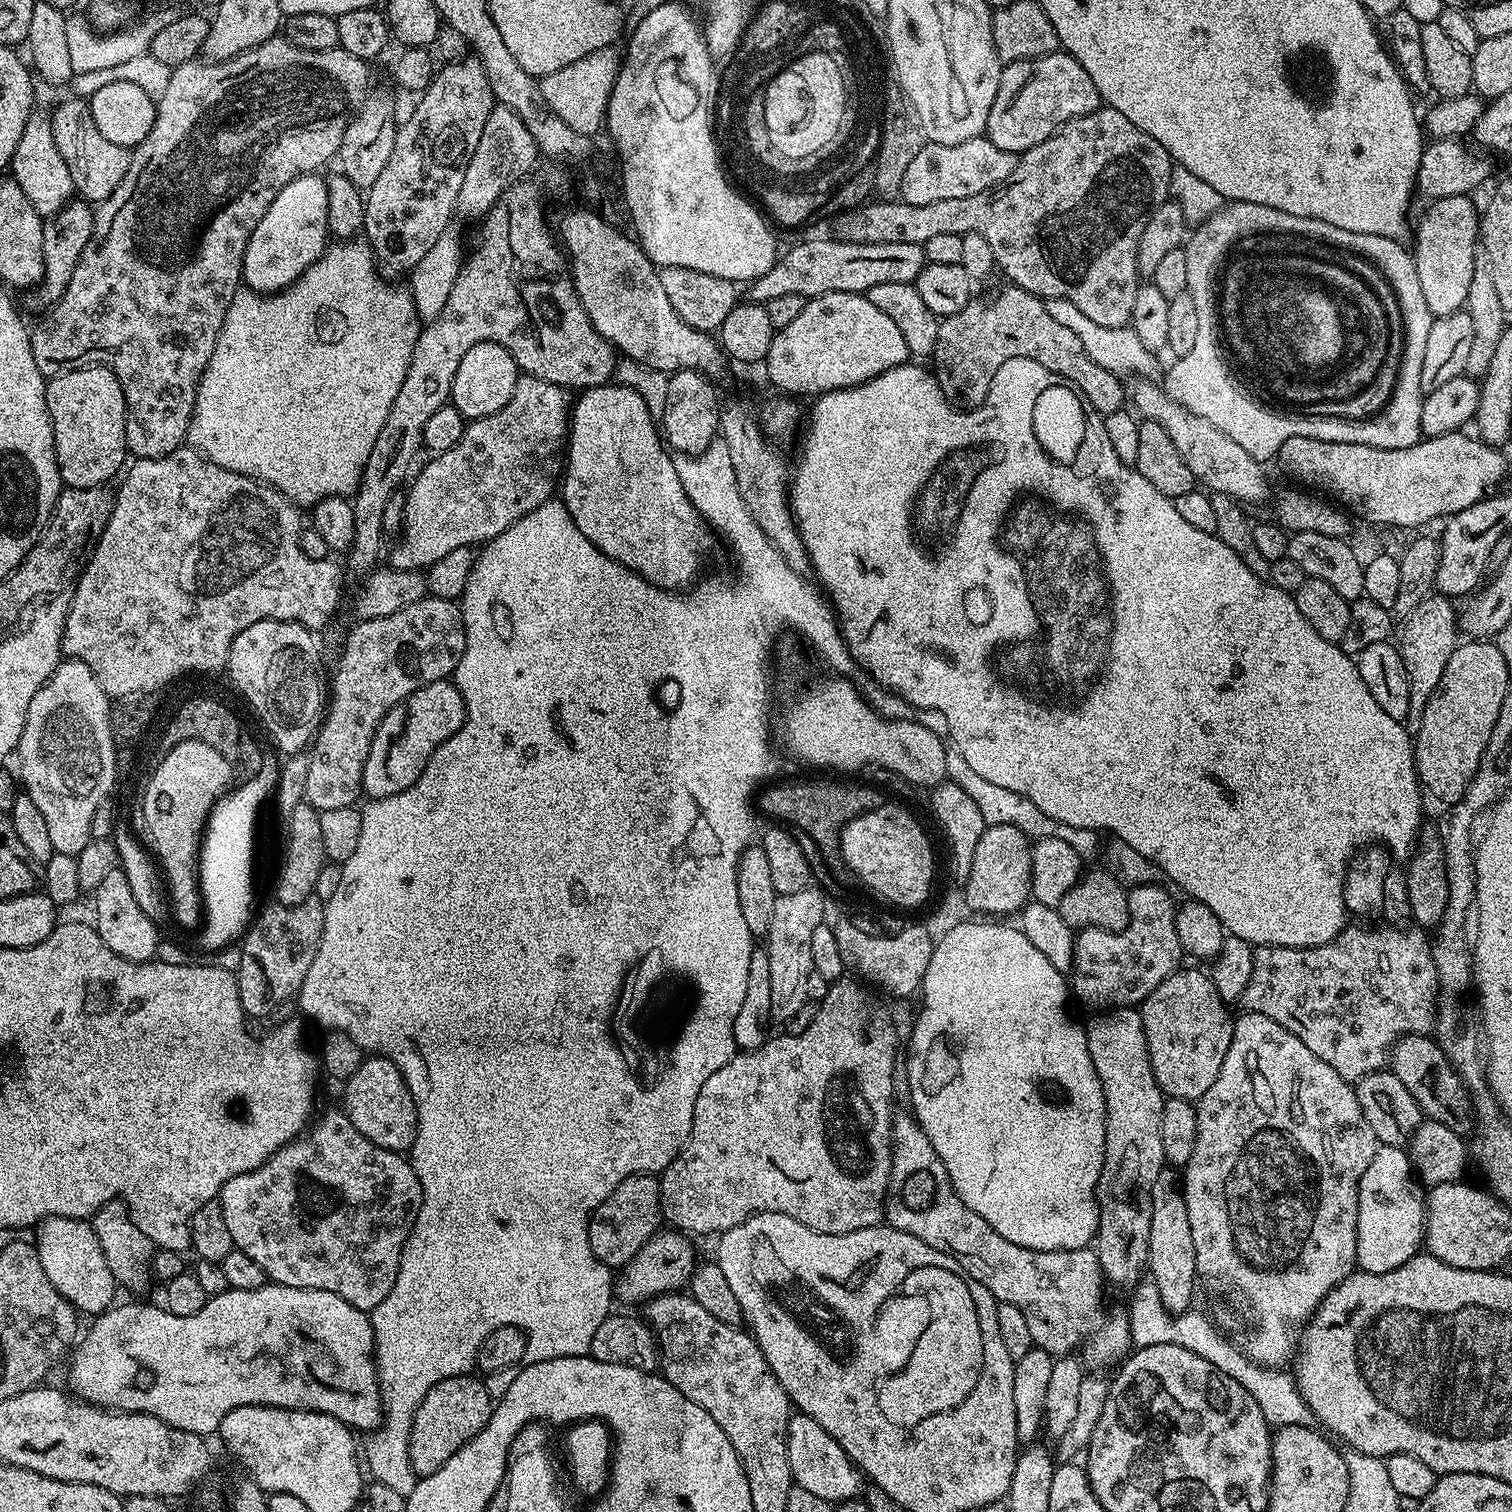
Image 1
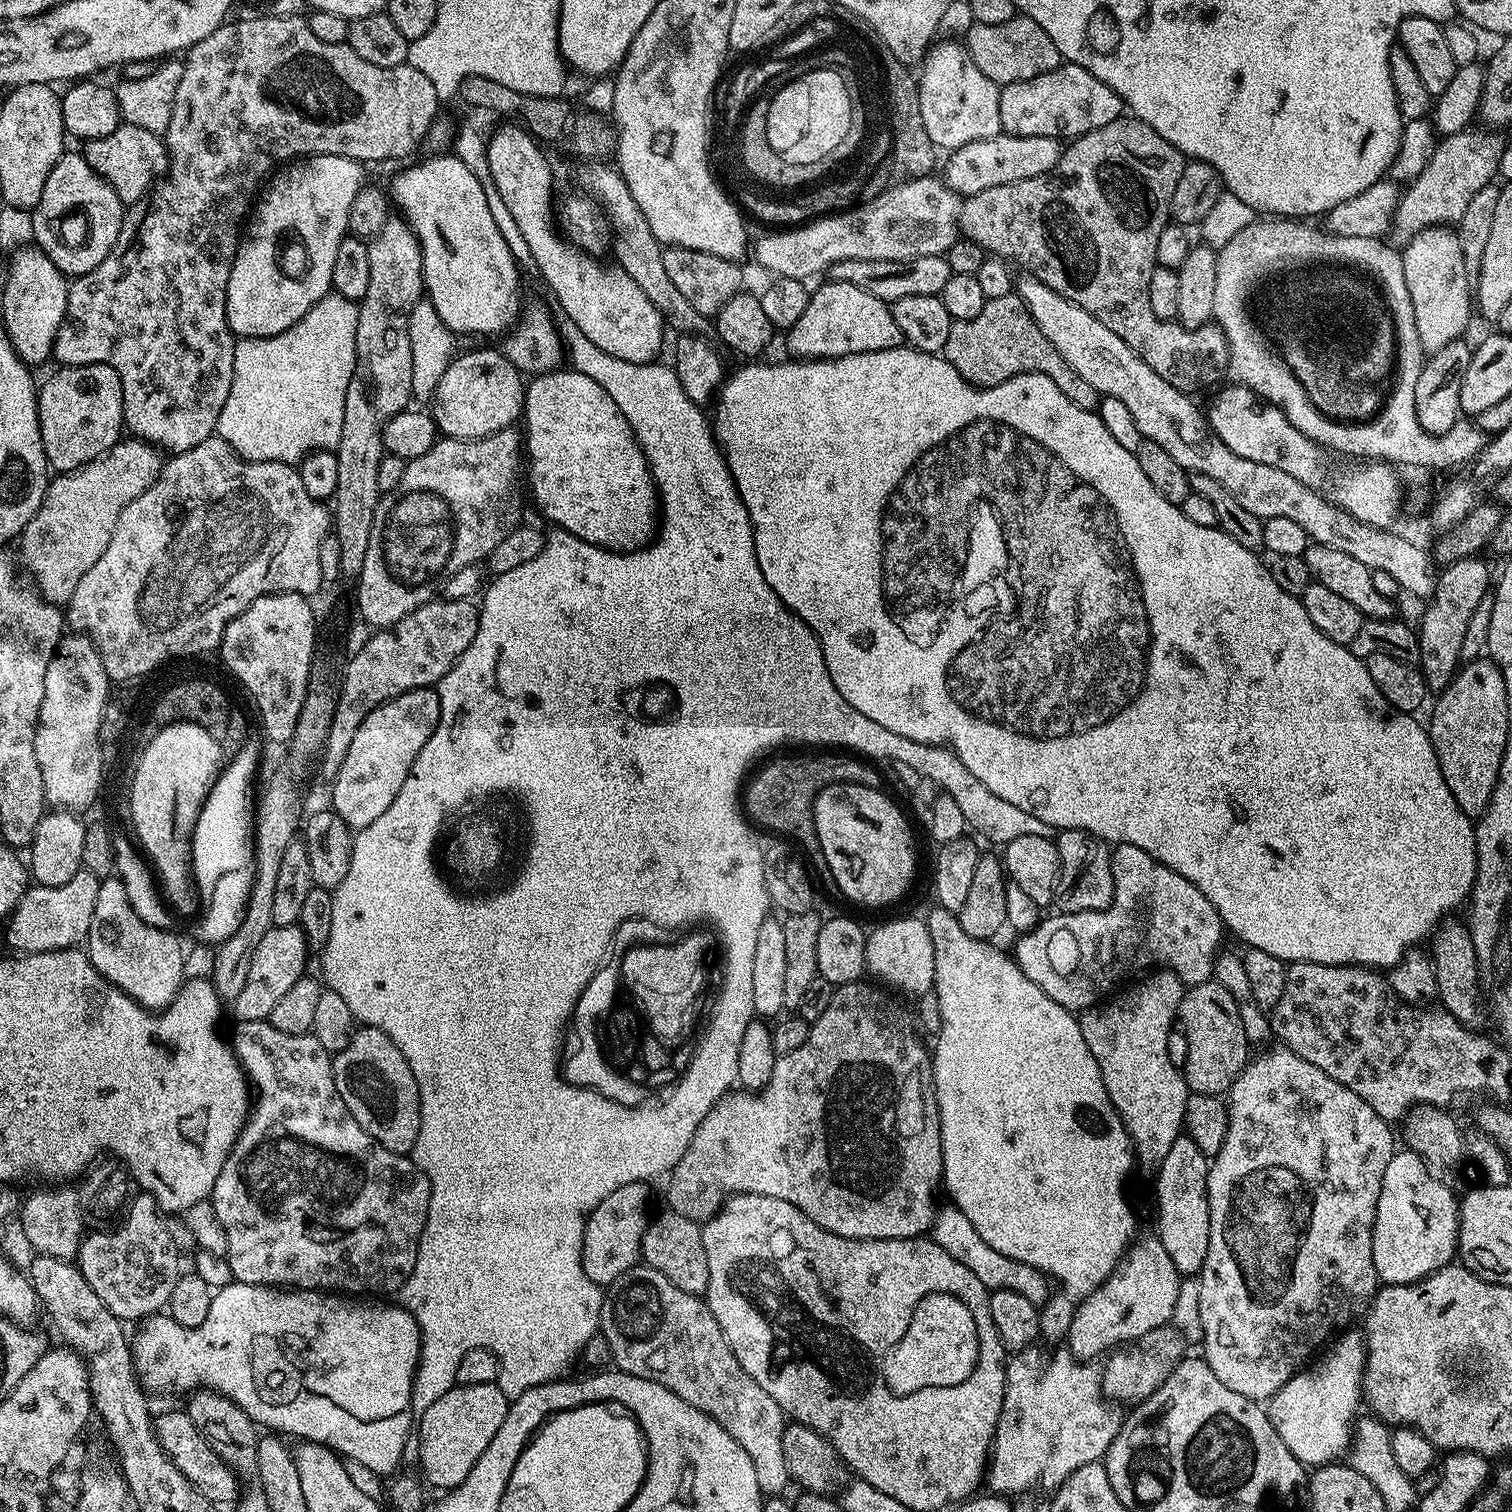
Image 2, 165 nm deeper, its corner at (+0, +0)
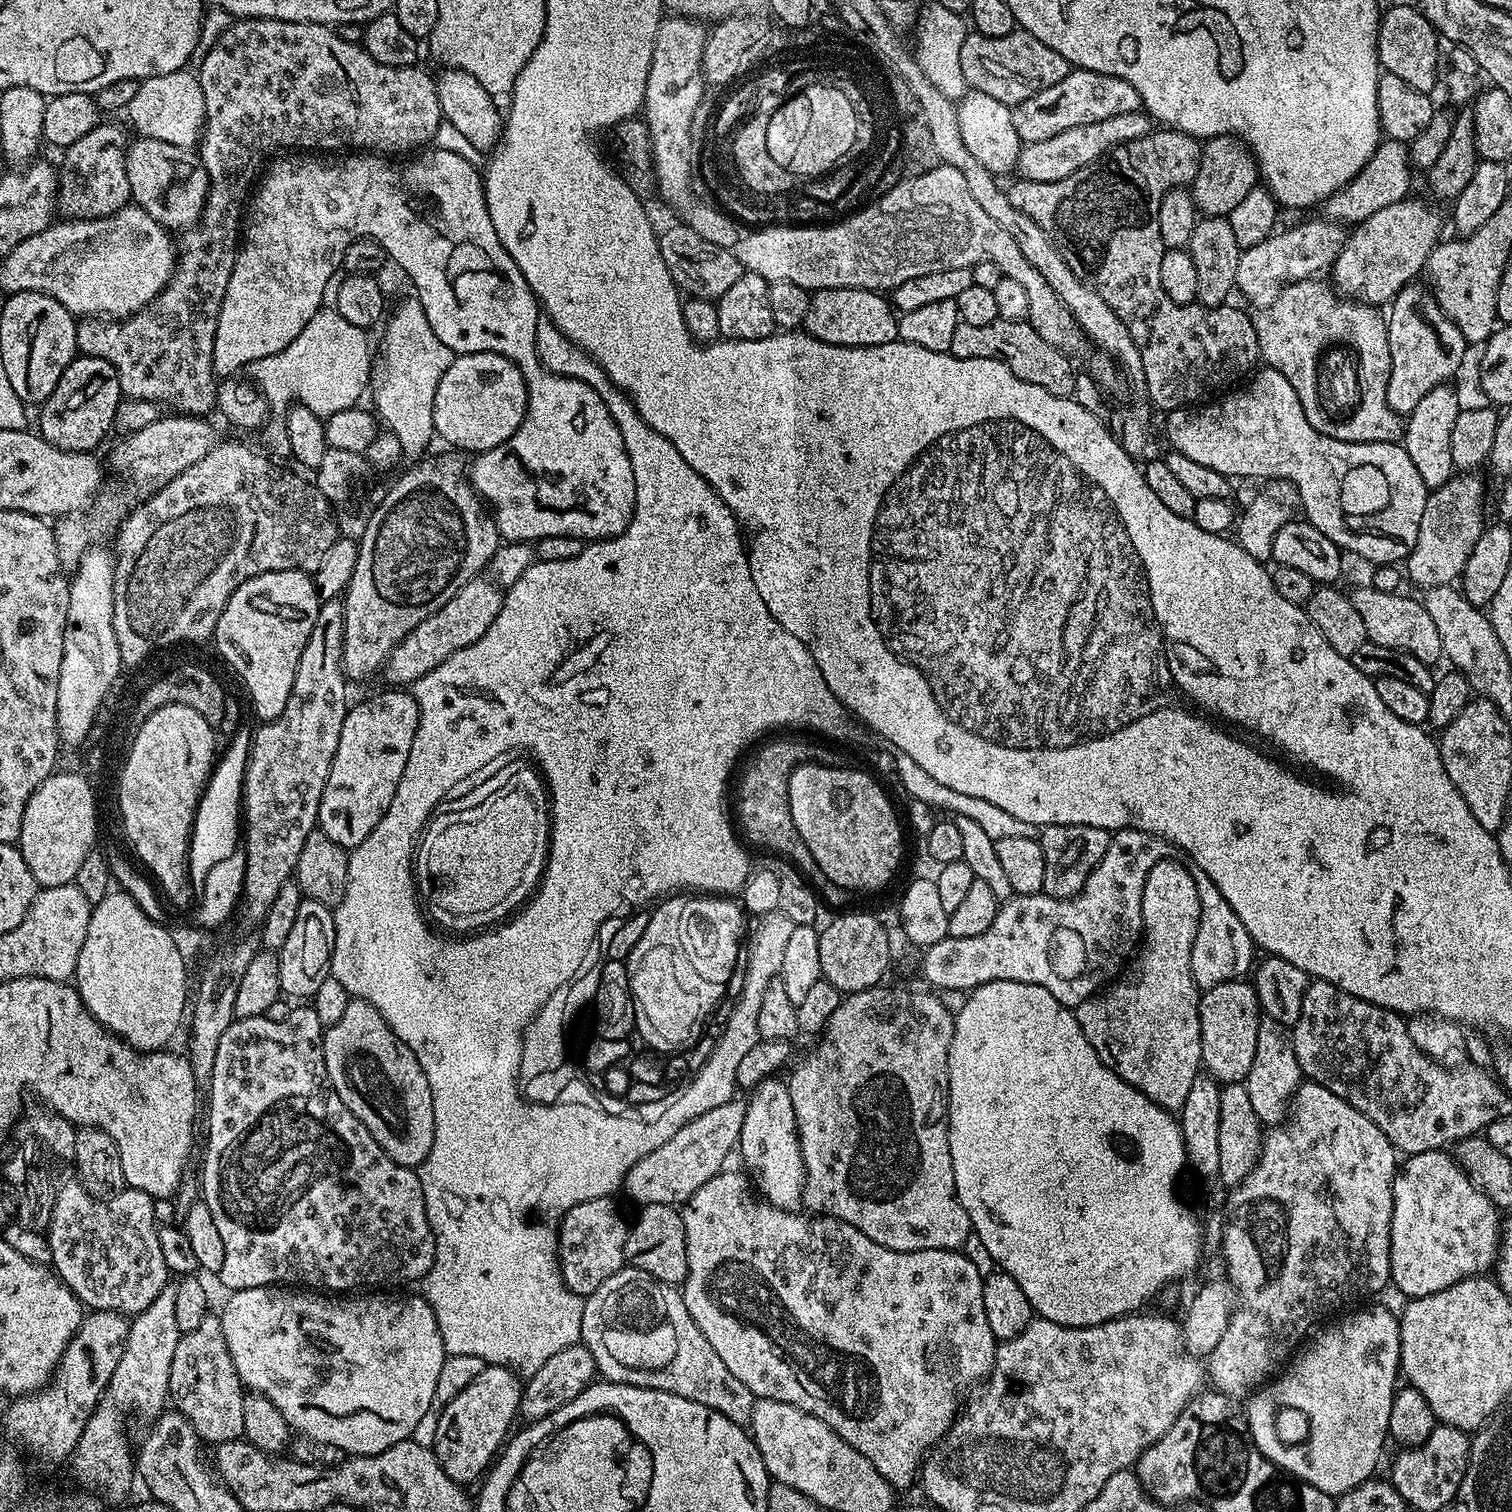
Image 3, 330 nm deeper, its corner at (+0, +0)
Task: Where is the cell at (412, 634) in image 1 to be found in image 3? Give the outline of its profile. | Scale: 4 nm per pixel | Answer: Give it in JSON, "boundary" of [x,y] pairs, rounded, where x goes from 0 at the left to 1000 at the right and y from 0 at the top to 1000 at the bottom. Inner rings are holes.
{"boundary":[[[315,382],[308,385],[295,401],[292,401],[282,411],[276,411],[274,417],[271,418],[263,426],[257,437],[254,438],[253,447],[257,450],[259,454],[272,454],[275,452],[279,446],[284,446],[287,440],[295,438],[298,433],[316,425],[321,417],[324,417],[324,411],[329,409],[329,403],[333,397],[331,390],[329,389],[323,382]]]}

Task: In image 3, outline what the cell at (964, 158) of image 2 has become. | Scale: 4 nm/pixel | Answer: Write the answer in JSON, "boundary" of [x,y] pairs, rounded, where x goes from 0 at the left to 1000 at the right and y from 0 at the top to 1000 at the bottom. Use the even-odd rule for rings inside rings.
{"boundary":[[[755,73],[737,75],[737,78],[729,78],[729,81],[710,83],[708,86],[702,86],[702,89],[697,89],[697,91],[689,91],[689,94],[677,95],[675,99],[674,118],[681,120],[700,120],[710,115],[710,112],[716,112],[716,110],[731,103],[736,98],[744,97],[747,94],[755,91],[763,87],[763,85],[763,82],[759,75]]]}

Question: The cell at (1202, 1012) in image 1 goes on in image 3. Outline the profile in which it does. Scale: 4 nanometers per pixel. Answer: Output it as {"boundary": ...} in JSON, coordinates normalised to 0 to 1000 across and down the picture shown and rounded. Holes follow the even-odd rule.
{"boundary":[[[825,647],[813,648],[812,651],[796,654],[794,659],[794,686],[795,704],[798,711],[810,717],[816,717],[825,712],[829,702],[829,692],[832,692],[834,674],[830,653]]]}

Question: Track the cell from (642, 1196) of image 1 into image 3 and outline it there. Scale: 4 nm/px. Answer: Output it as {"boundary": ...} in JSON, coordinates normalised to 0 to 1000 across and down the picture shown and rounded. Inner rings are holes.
{"boundary":[[[405,791],[393,792],[390,795],[382,795],[370,808],[369,833],[370,844],[380,856],[390,857],[401,845],[413,838],[413,825],[415,818],[416,808],[413,808],[410,799]]]}

